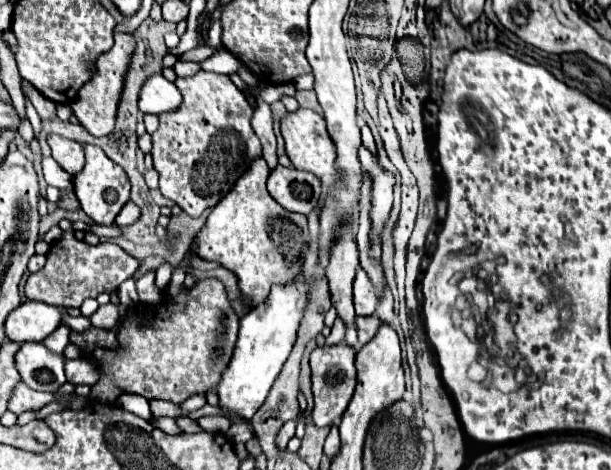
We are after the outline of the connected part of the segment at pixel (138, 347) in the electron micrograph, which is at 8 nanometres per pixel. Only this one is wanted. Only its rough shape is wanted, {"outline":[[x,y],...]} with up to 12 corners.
{"outline":[[218,278],[70,332],[90,398],[216,390],[240,326]]}

